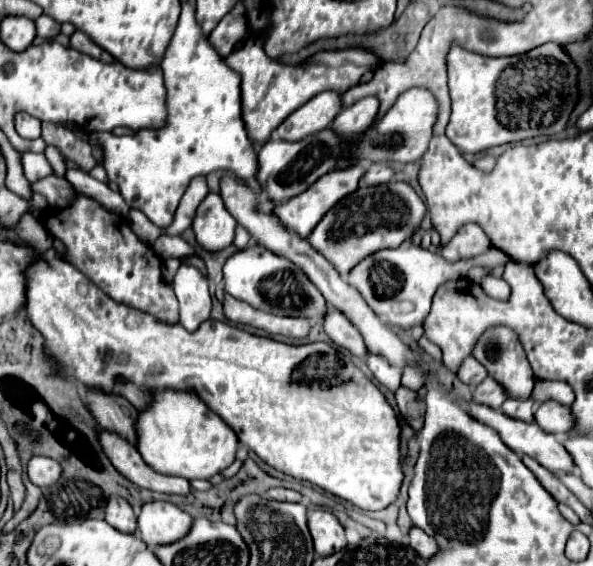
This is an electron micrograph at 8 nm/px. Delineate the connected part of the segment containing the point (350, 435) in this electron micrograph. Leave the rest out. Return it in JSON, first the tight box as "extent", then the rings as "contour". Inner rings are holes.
{"extent":[24,249,404,511],"contour":[[[56,249],[38,253],[36,259],[24,269],[24,275],[24,309],[30,323],[44,335],[46,353],[54,355],[54,359],[58,359],[66,371],[68,367],[72,367],[72,377],[76,381],[82,381],[82,385],[102,387],[102,391],[110,393],[114,389],[114,383],[120,383],[122,395],[138,409],[142,409],[142,403],[144,407],[148,405],[150,389],[172,387],[196,391],[208,405],[208,409],[220,415],[224,423],[234,429],[238,441],[254,451],[270,467],[294,479],[318,485],[320,489],[342,497],[364,511],[386,509],[400,495],[400,487],[404,481],[400,455],[400,423],[384,393],[358,367],[346,367],[338,379],[330,381],[330,385],[312,383],[328,379],[328,375],[336,375],[336,371],[344,367],[336,351],[330,351],[330,345],[326,345],[328,349],[320,353],[320,343],[286,345],[266,337],[244,333],[236,327],[230,327],[228,323],[212,319],[204,321],[194,333],[188,333],[180,325],[158,323],[158,319],[154,319],[150,313],[142,313],[134,307],[122,307],[122,303],[116,303],[114,299],[104,295]],[[296,367],[296,379],[304,383],[292,381],[292,373]]]}

